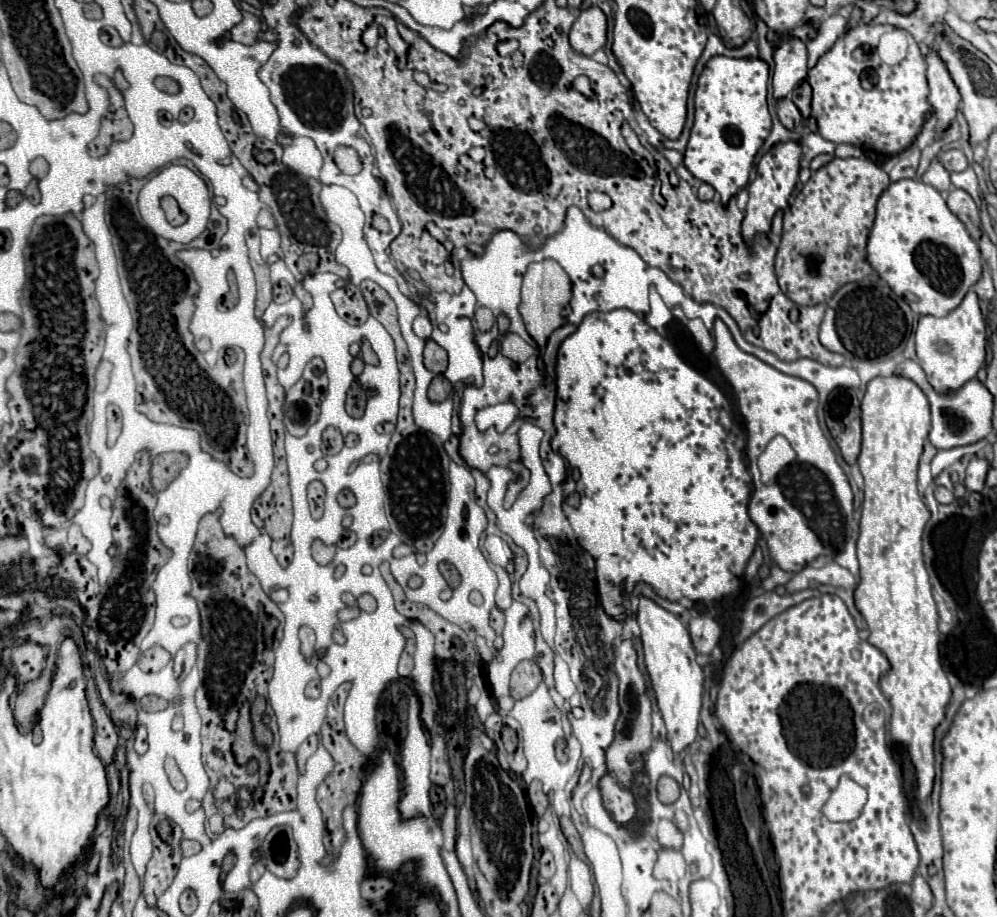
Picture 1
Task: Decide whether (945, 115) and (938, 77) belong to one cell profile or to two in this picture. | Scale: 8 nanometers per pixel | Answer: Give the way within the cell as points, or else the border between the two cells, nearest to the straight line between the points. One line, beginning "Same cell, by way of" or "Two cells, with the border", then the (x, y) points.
Same cell, by way of (938, 103)

